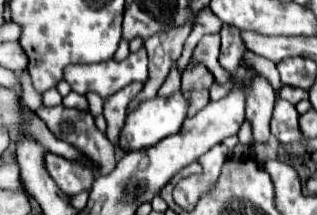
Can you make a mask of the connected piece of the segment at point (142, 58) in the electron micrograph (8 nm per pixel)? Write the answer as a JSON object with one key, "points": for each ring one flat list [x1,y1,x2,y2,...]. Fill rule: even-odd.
{"points":[[140,48,136,54,130,54,122,62,108,60,100,64,68,66,64,70,64,80,78,94,96,92,102,98,108,98,134,80,148,80,148,56,146,50]]}

